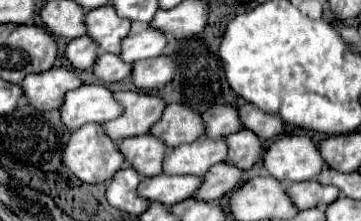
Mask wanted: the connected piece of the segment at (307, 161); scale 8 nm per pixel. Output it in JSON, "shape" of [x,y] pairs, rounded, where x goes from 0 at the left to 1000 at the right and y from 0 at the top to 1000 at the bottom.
{"shape":[[[773,620],[729,692],[729,756],[778,828],[856,819],[900,756],[878,656],[856,620]]]}

